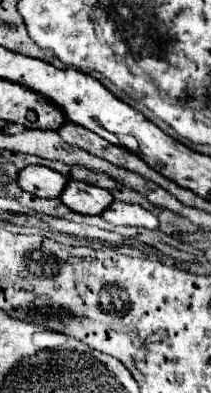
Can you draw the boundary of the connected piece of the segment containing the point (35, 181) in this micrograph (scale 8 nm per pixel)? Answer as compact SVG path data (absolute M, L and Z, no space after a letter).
M27 165L17 173L17 183L23 191L27 191L35 197L53 199L53 197L61 195L61 191L65 189L67 179L61 173L57 173L49 167Z

